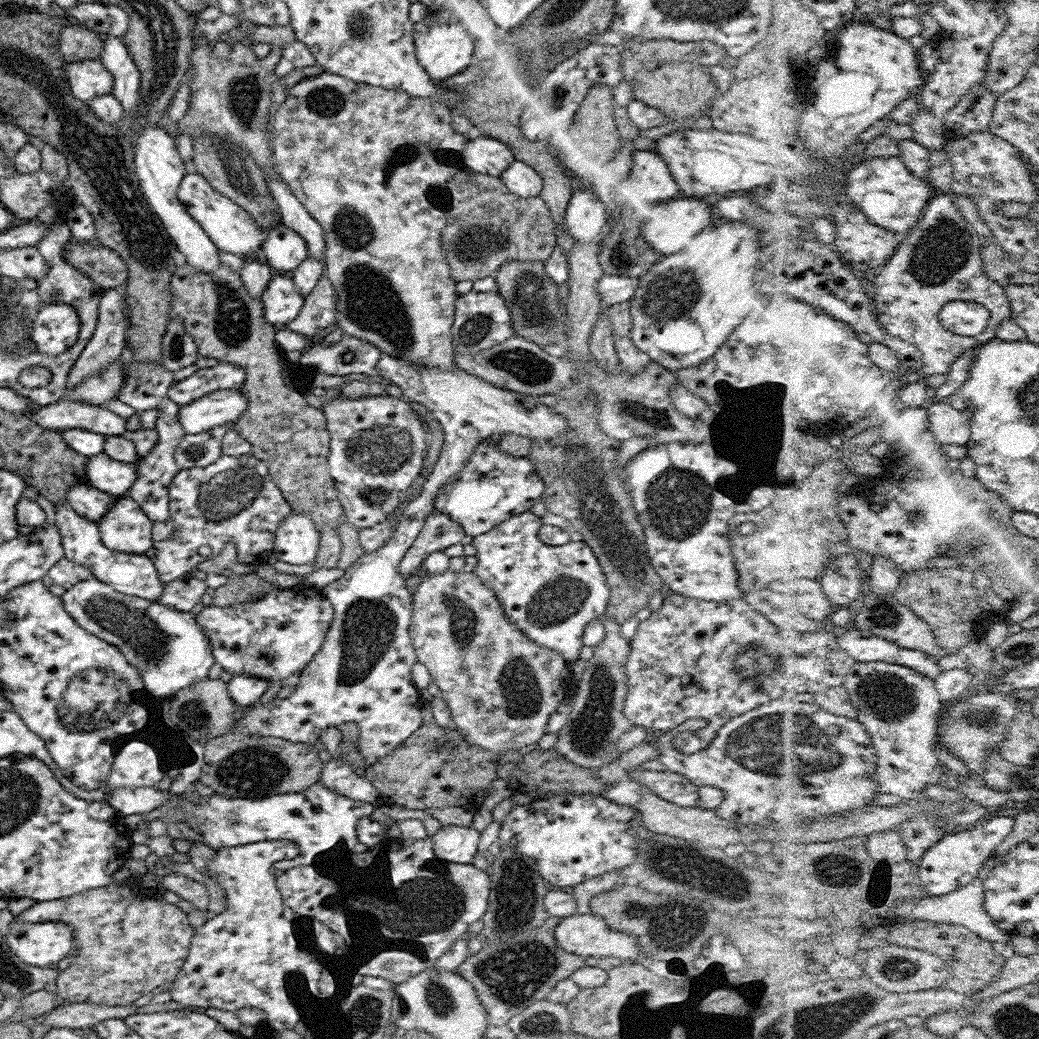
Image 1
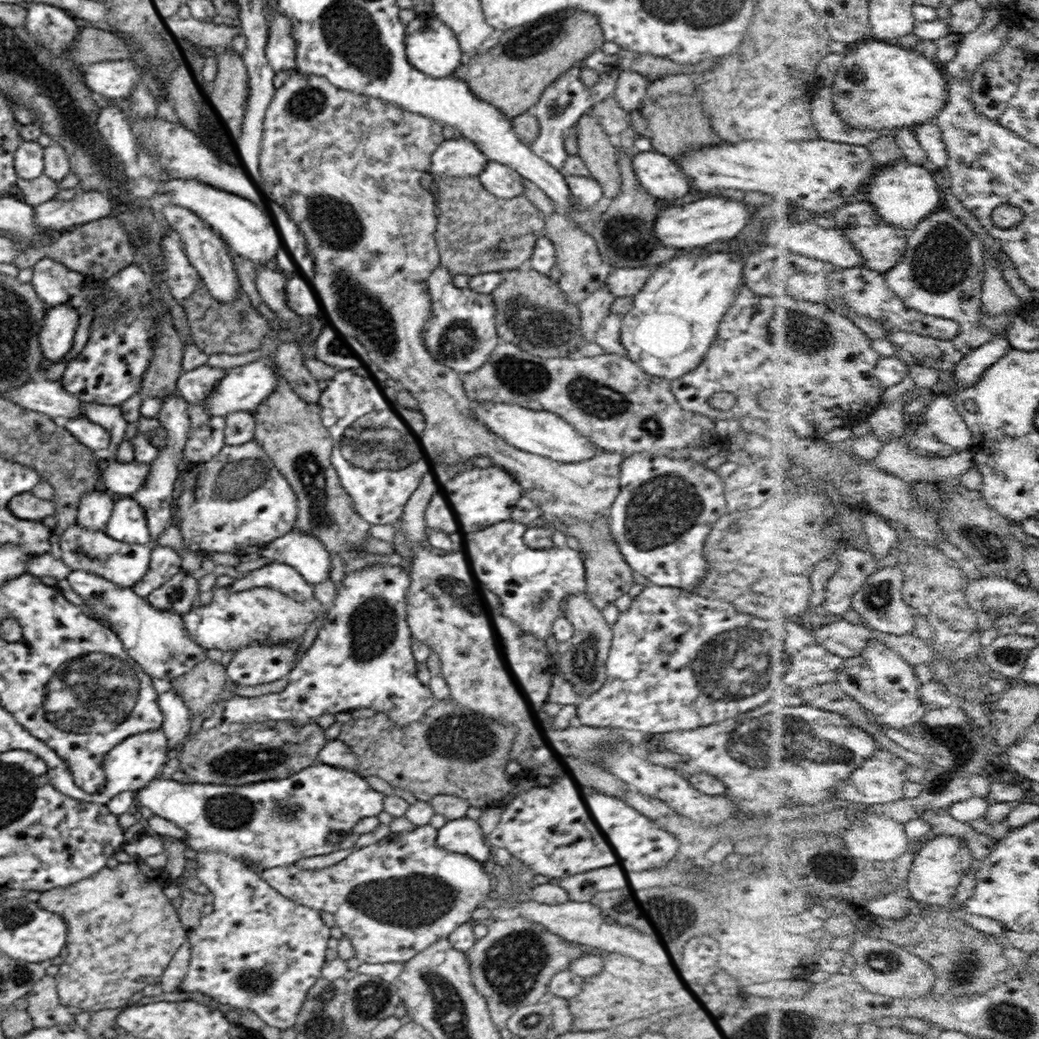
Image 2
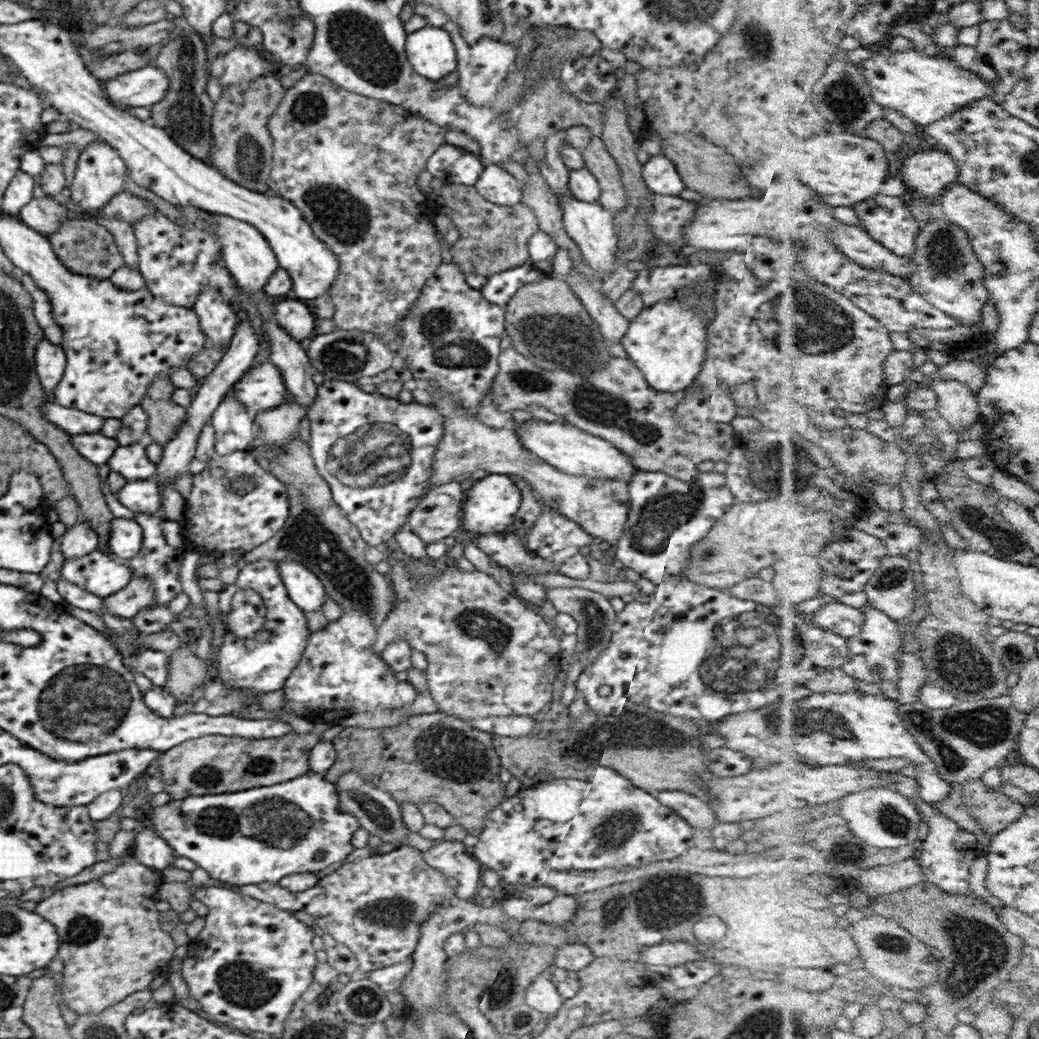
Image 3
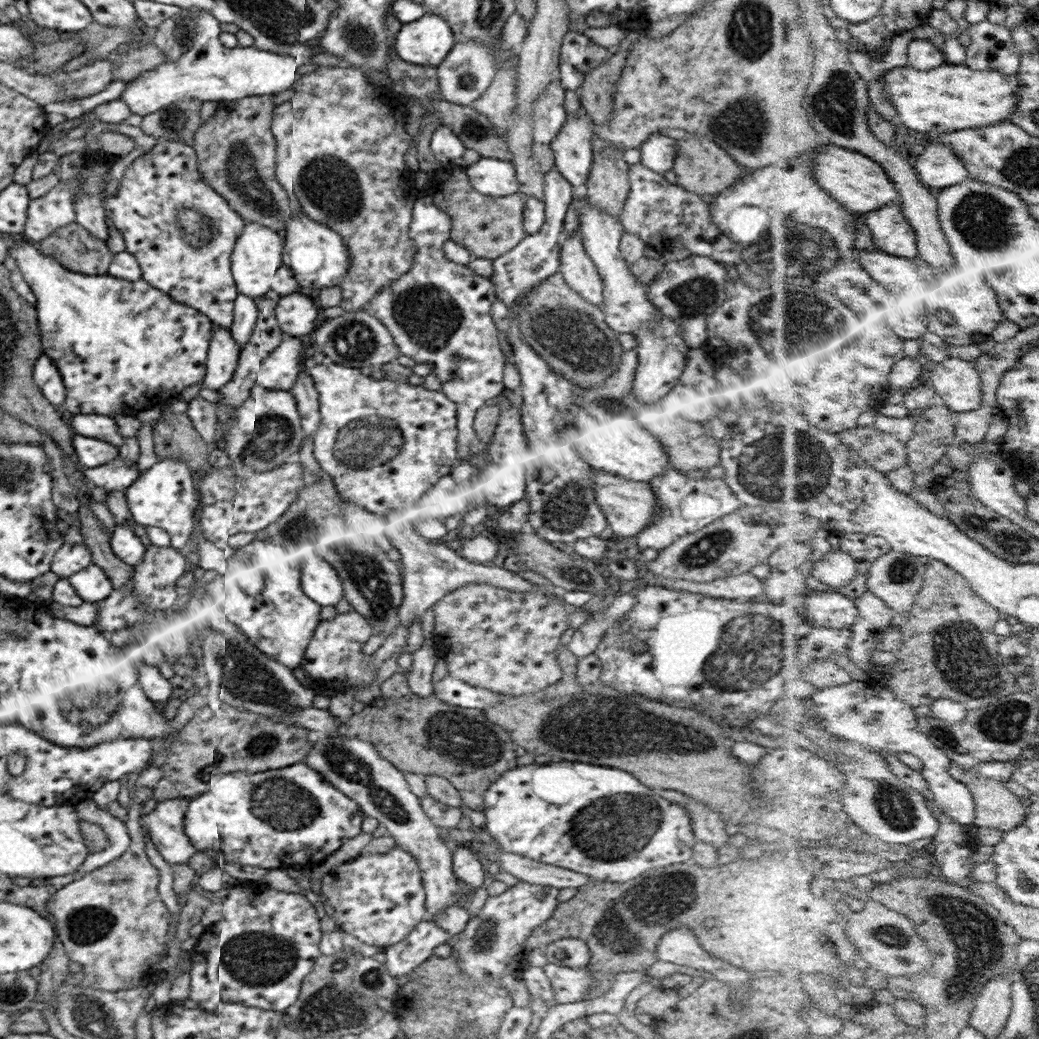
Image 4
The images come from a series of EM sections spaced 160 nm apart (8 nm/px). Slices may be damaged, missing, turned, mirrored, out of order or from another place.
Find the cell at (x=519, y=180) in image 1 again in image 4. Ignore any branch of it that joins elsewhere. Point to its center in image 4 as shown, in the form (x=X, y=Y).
(x=494, y=178)

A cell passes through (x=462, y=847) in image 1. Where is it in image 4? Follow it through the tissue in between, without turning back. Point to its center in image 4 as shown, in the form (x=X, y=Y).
(x=466, y=866)

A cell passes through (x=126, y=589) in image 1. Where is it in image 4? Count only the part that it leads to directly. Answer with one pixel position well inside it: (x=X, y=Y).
(x=92, y=585)

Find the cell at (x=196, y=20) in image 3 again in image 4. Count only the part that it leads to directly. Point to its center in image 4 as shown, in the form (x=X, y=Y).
(x=208, y=72)

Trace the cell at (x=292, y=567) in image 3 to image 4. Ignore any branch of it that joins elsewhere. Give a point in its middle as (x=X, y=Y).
(x=321, y=582)

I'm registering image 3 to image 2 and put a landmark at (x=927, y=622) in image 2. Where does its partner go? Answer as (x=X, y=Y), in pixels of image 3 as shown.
(x=935, y=611)

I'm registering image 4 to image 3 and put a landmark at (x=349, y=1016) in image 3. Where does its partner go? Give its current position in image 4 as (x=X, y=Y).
(x=358, y=998)

